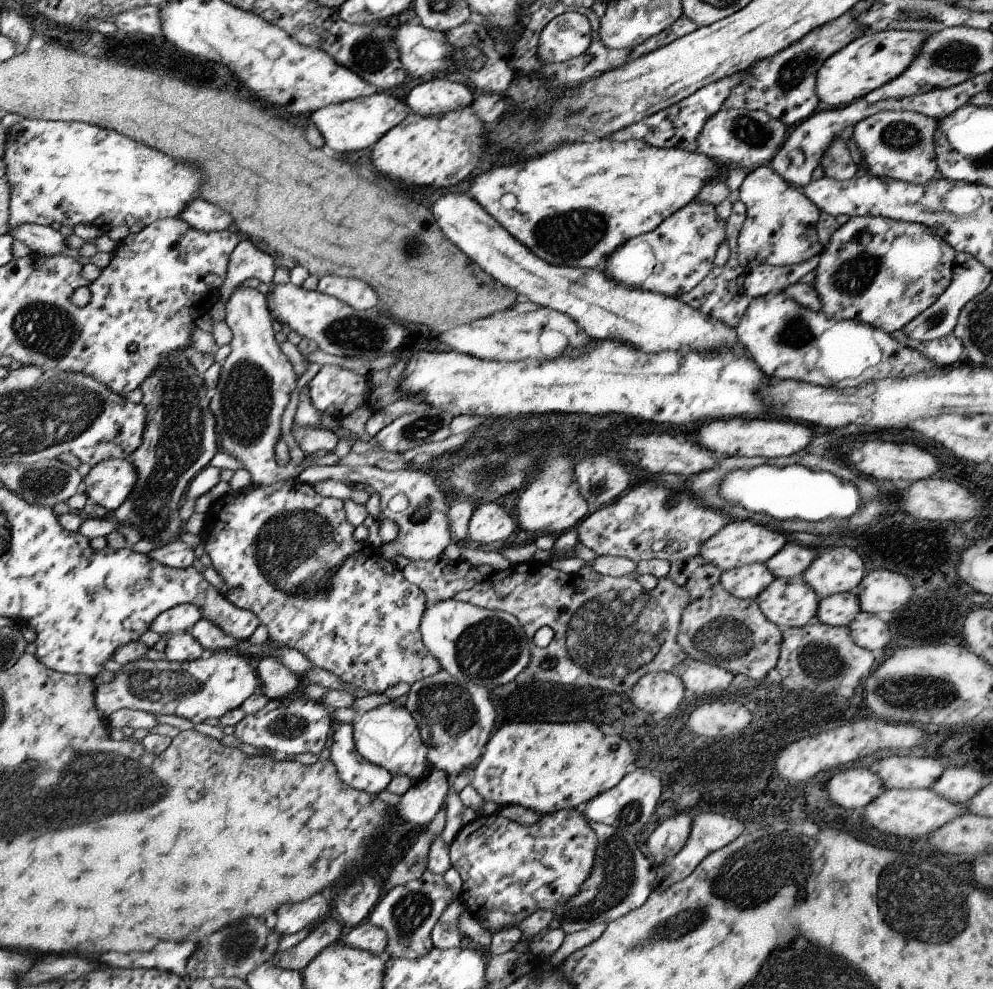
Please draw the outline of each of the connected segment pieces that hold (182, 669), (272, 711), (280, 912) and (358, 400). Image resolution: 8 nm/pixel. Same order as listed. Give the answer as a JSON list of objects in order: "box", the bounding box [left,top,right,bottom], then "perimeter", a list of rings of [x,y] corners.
[{"box":[95,652,263,724],"perimeter":[[[213,652],[209,658],[193,662],[169,660],[135,660],[123,664],[111,682],[95,688],[95,708],[107,720],[117,710],[149,712],[155,718],[161,714],[175,714],[191,720],[193,724],[207,718],[221,718],[225,712],[239,708],[249,696],[263,694],[255,668],[249,656],[237,652]]]},{"box":[233,696,335,756],"perimeter":[[[299,696],[295,700],[269,700],[265,708],[261,708],[261,712],[249,714],[239,720],[239,724],[233,726],[233,736],[239,740],[239,744],[267,748],[267,752],[271,752],[273,756],[297,756],[303,752],[321,754],[327,736],[333,732],[333,726],[335,722],[331,718],[329,708]]]},{"box":[275,894,331,934],"perimeter":[[[313,894],[311,898],[295,904],[281,904],[281,908],[275,910],[275,930],[279,934],[295,934],[307,924],[319,920],[329,910],[331,898],[327,894]]]},{"box":[307,366,375,420],"perimeter":[[[319,366],[307,384],[307,394],[319,414],[331,414],[335,420],[343,420],[355,408],[367,404],[367,386],[375,388],[369,376],[359,376],[339,366]]]}]

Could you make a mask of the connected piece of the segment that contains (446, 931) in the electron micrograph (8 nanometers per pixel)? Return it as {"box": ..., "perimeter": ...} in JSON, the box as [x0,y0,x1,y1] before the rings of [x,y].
{"box":[431,902,465,950],"perimeter":[[[459,902],[449,904],[441,918],[437,920],[437,924],[431,930],[431,942],[433,948],[441,948],[441,950],[451,950],[451,948],[459,948],[459,942],[463,940],[463,934],[457,928],[459,916],[465,912],[465,908]]]}

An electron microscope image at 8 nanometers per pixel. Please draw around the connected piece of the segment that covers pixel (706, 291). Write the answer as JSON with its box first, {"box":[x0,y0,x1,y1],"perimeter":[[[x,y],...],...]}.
{"box":[679,200,753,328],"perimeter":[[[737,200],[735,204],[731,204],[731,216],[725,220],[725,240],[727,240],[727,246],[731,250],[729,254],[729,260],[725,262],[725,266],[721,268],[713,268],[705,280],[701,280],[693,290],[689,290],[687,294],[681,294],[679,300],[695,310],[699,310],[703,316],[711,316],[715,320],[721,320],[721,324],[727,324],[731,328],[737,328],[737,324],[741,322],[741,316],[745,314],[749,302],[753,302],[753,298],[749,298],[745,294],[745,272],[741,270],[741,264],[737,260],[737,238],[739,238],[739,232],[743,228],[743,222],[747,218],[747,208],[741,200]]]}

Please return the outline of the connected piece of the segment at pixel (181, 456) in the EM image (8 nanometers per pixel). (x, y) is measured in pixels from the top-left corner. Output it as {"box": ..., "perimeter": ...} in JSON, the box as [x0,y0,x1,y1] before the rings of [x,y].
{"box":[81,354,219,550],"perimeter":[[[179,354],[179,356],[171,358],[171,360],[165,360],[147,380],[143,380],[139,390],[143,392],[141,404],[147,410],[147,418],[145,418],[143,442],[129,456],[129,462],[135,466],[135,472],[137,472],[137,484],[133,486],[133,490],[129,492],[129,496],[123,500],[123,504],[117,510],[109,512],[103,506],[87,502],[85,508],[81,510],[81,516],[83,518],[91,518],[91,520],[111,518],[117,524],[131,526],[131,528],[135,528],[141,534],[141,538],[149,540],[155,546],[155,550],[157,550],[161,546],[167,546],[167,544],[179,540],[179,536],[185,534],[185,532],[197,534],[197,536],[205,534],[205,530],[207,530],[207,514],[191,514],[191,518],[187,522],[183,522],[177,516],[177,512],[179,512],[177,502],[179,502],[179,496],[183,494],[183,490],[187,490],[187,486],[183,486],[183,484],[189,484],[203,468],[209,466],[211,458],[219,450],[219,442],[217,442],[217,434],[213,432],[215,418],[213,418],[213,412],[209,410],[209,402],[211,402],[209,400],[209,392],[203,386],[201,374],[195,372],[193,366],[189,364],[189,356]]]}

